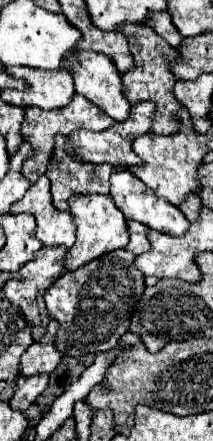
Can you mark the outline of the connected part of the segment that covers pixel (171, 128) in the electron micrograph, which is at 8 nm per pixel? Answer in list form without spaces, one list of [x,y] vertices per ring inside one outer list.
[[[124,24],[124,26],[120,26],[120,32],[124,32],[128,36],[130,52],[132,52],[134,62],[136,62],[134,68],[124,74],[124,88],[128,92],[128,100],[132,100],[132,102],[142,102],[142,100],[154,102],[158,106],[158,112],[156,112],[152,132],[162,134],[162,136],[176,134],[180,130],[180,120],[174,116],[180,110],[184,110],[180,100],[174,96],[174,84],[178,82],[178,78],[172,74],[172,64],[176,64],[180,58],[178,48],[172,48],[148,24]]]

